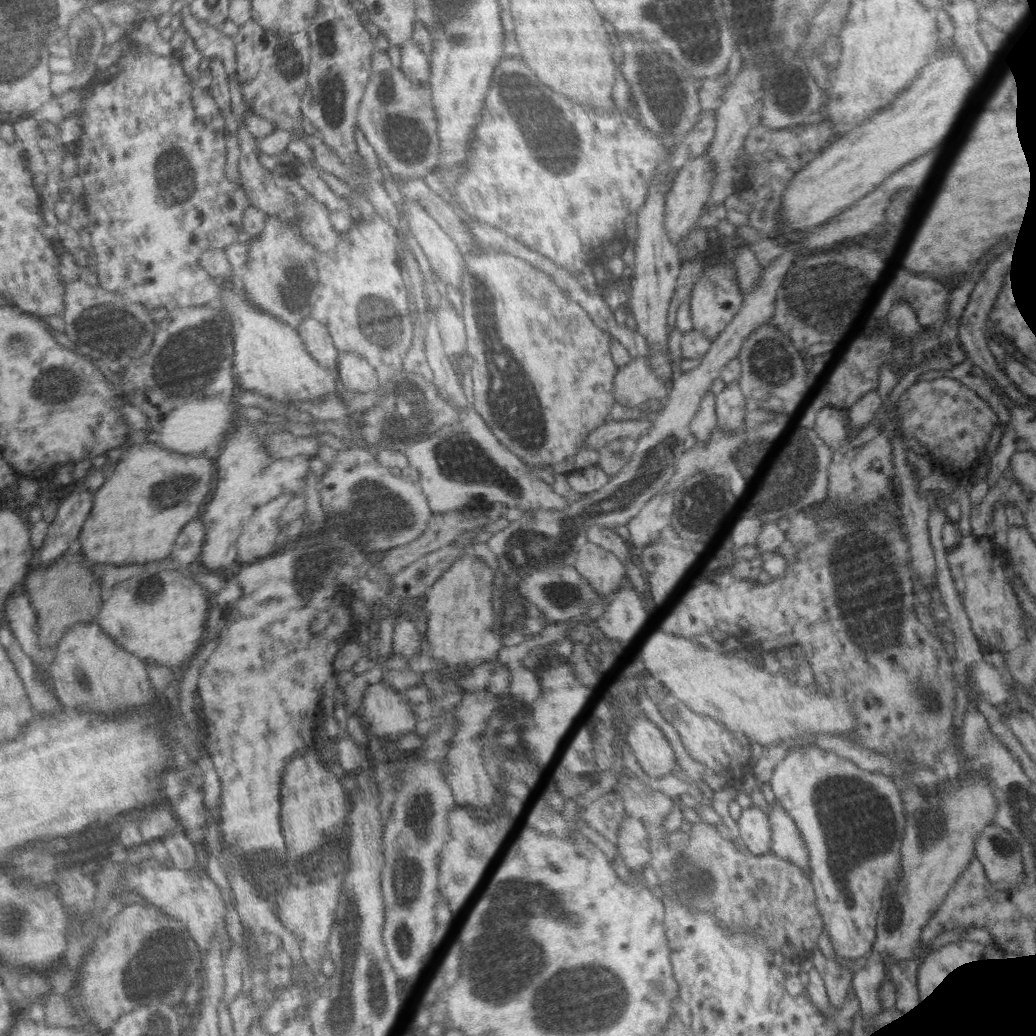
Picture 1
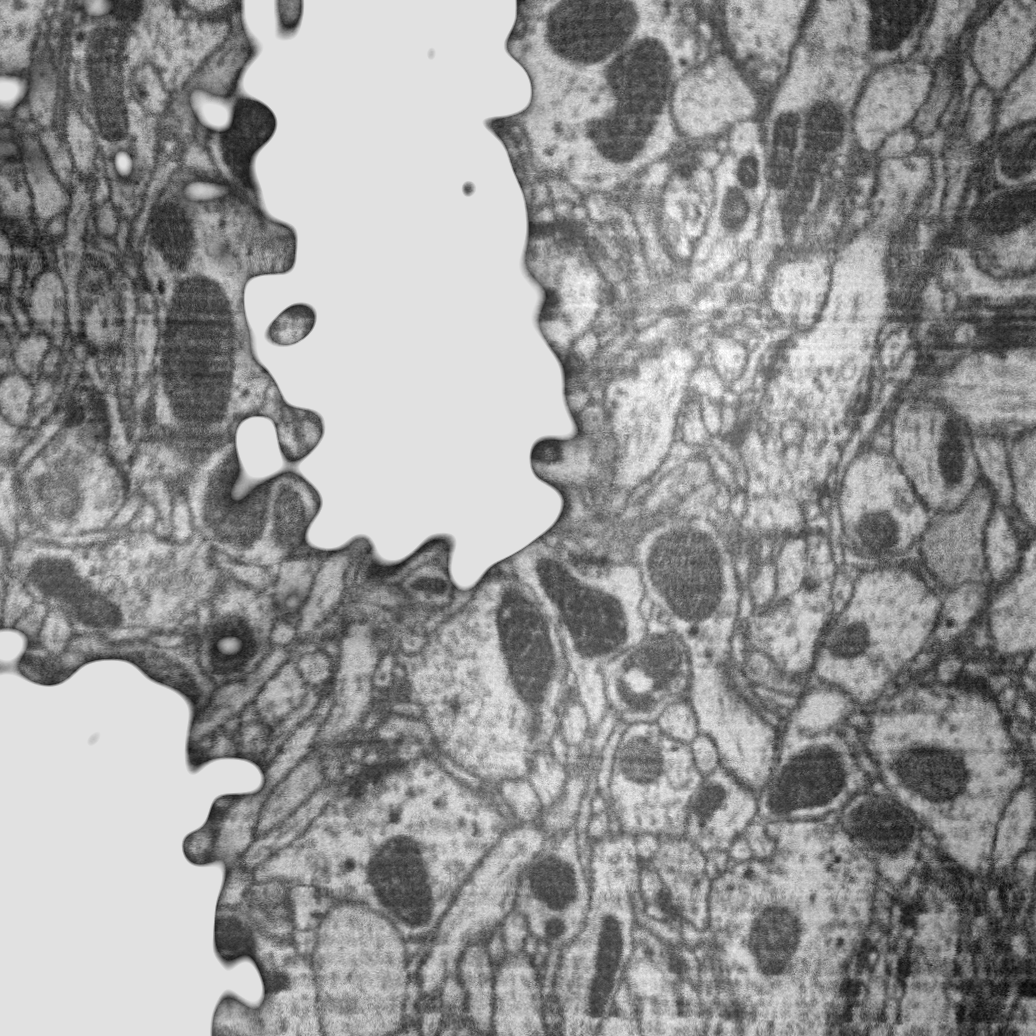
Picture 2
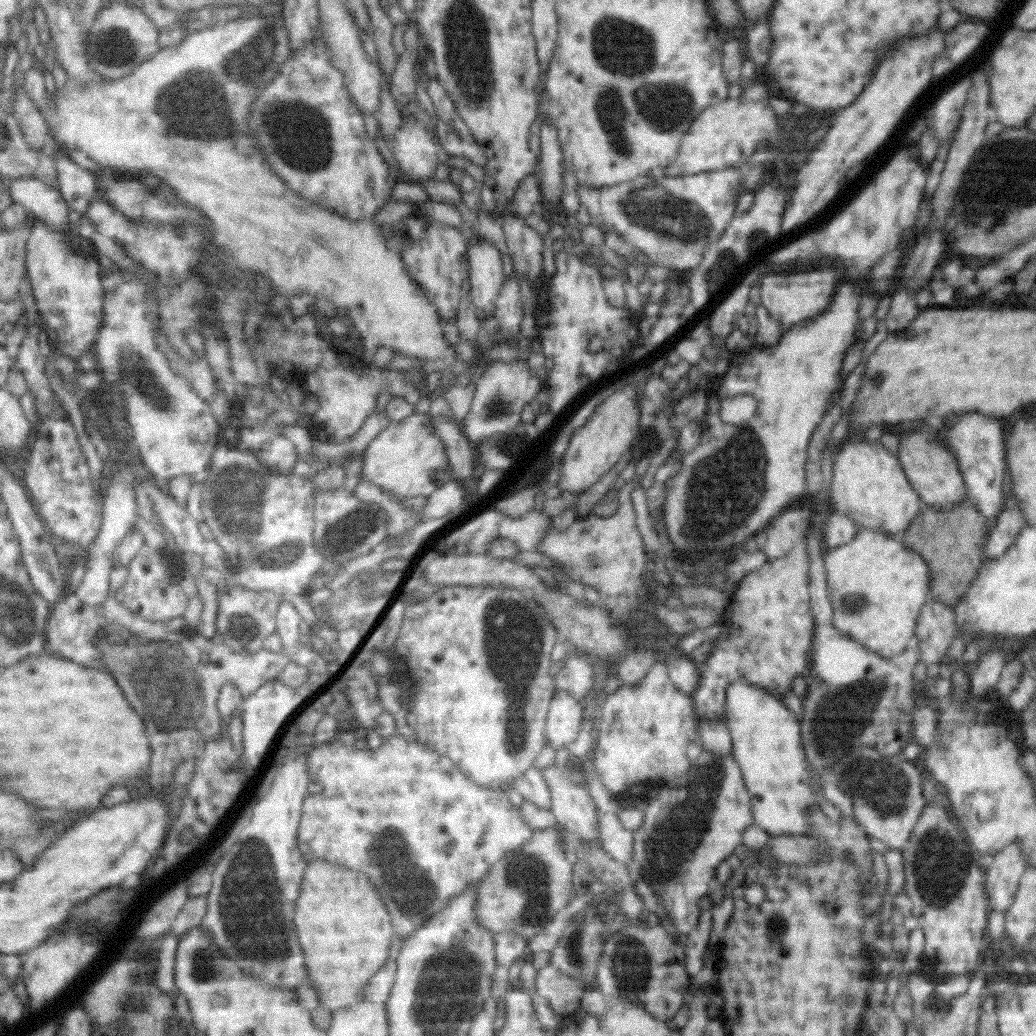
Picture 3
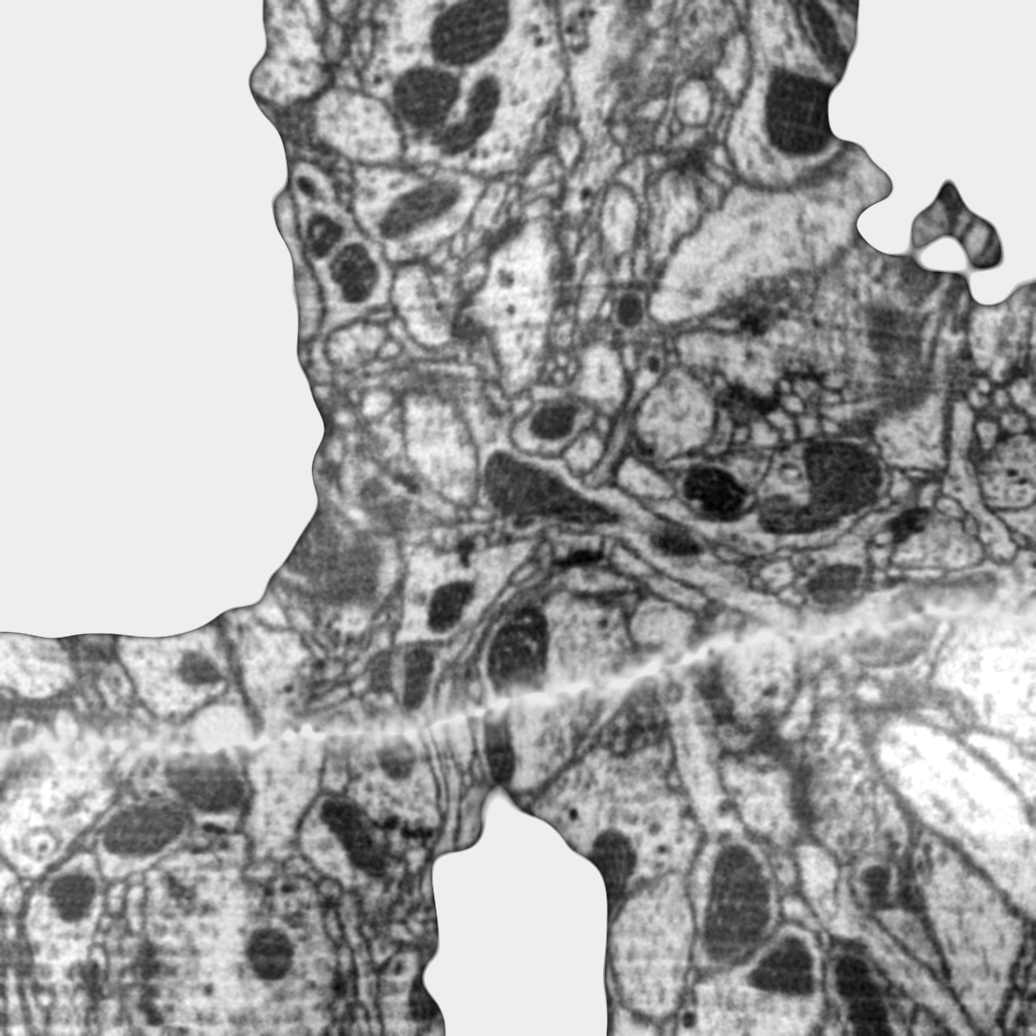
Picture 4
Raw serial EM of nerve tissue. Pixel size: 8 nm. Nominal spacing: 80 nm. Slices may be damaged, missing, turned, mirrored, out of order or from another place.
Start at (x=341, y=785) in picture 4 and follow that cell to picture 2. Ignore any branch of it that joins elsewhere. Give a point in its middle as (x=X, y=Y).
(x=706, y=757)

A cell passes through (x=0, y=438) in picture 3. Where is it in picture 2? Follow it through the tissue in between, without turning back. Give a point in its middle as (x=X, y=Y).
(x=15, y=396)

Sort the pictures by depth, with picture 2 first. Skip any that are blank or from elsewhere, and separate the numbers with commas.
2, 1, 4, 3

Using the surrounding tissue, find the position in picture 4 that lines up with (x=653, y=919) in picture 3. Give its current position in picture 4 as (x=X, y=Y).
(x=406, y=945)

